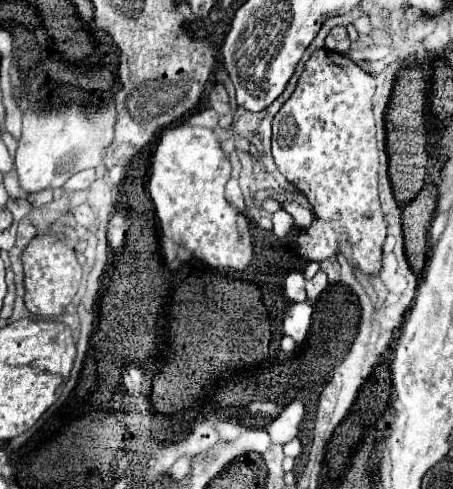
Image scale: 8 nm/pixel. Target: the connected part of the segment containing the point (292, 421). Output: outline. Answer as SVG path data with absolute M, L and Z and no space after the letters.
M301 400L289 402L281 410L281 414L267 426L267 432L271 434L271 440L275 444L285 444L291 438L295 438L297 432L299 432L299 424L303 420L303 414L305 414L305 406L303 406Z

